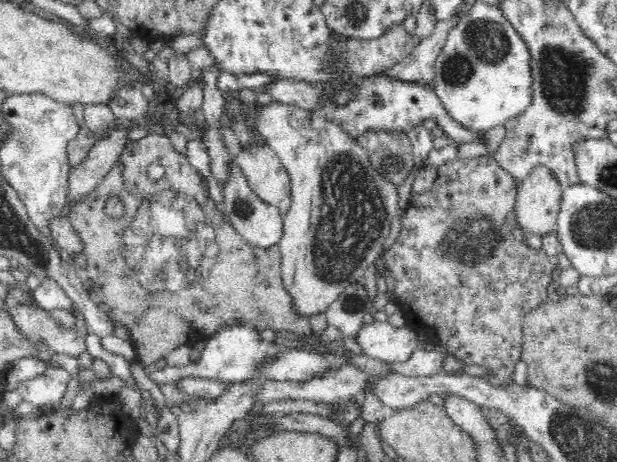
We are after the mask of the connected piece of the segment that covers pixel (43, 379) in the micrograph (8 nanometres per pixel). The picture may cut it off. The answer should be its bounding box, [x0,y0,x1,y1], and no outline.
[17,367,71,409]

